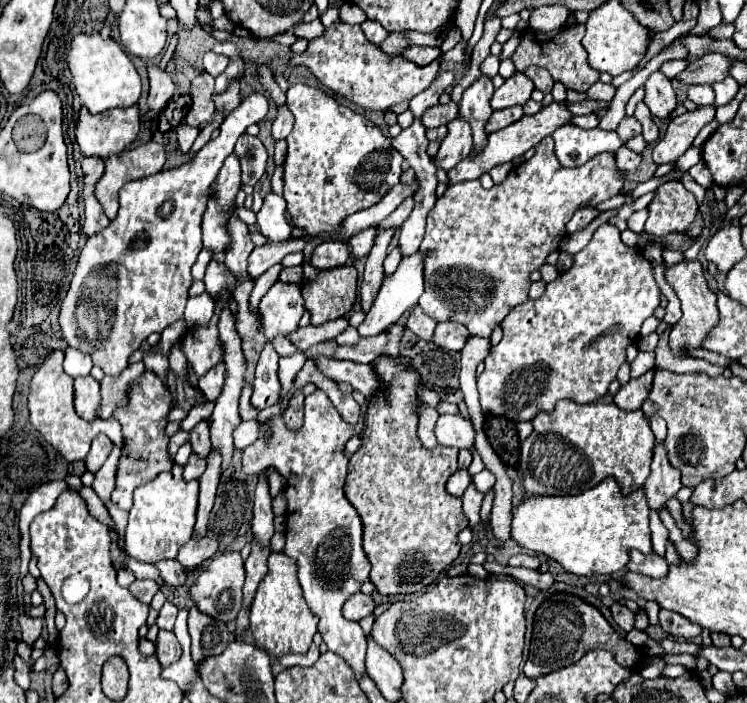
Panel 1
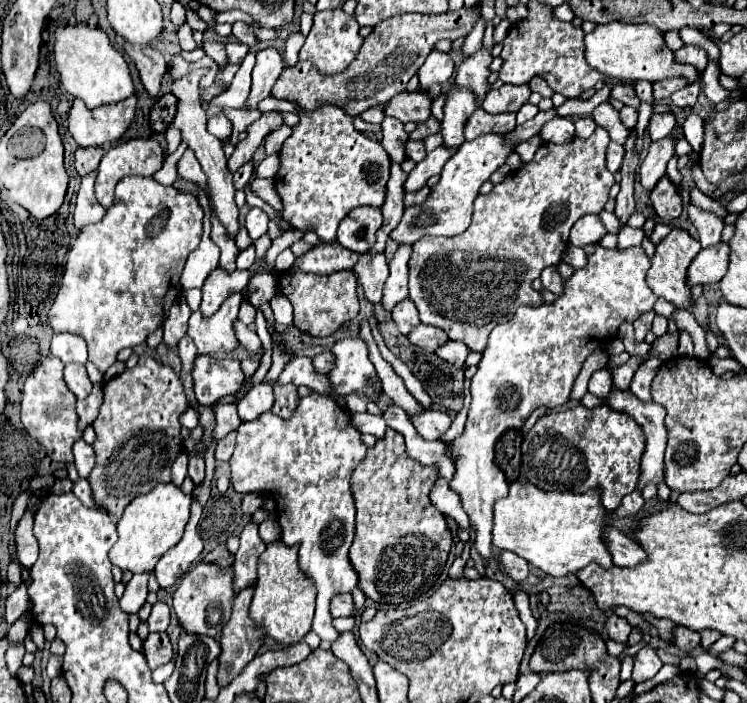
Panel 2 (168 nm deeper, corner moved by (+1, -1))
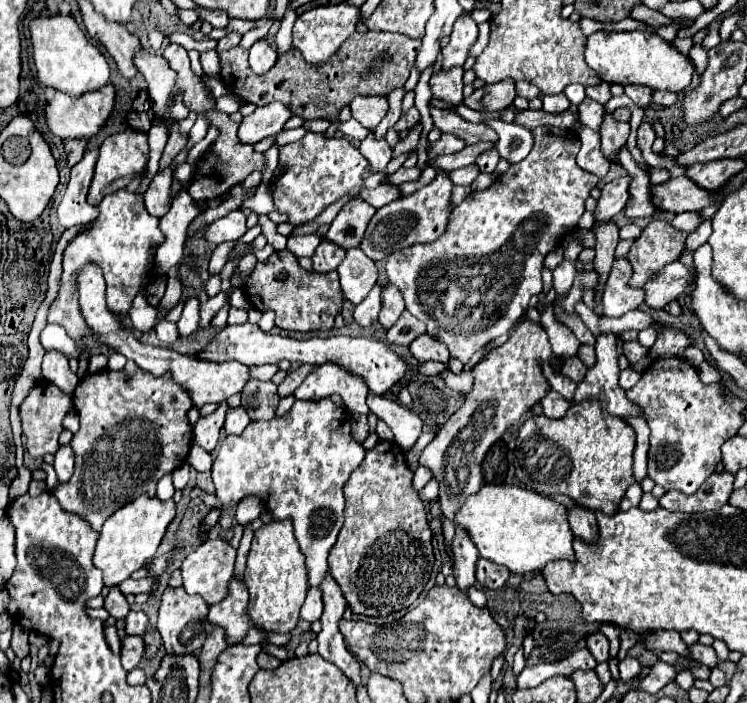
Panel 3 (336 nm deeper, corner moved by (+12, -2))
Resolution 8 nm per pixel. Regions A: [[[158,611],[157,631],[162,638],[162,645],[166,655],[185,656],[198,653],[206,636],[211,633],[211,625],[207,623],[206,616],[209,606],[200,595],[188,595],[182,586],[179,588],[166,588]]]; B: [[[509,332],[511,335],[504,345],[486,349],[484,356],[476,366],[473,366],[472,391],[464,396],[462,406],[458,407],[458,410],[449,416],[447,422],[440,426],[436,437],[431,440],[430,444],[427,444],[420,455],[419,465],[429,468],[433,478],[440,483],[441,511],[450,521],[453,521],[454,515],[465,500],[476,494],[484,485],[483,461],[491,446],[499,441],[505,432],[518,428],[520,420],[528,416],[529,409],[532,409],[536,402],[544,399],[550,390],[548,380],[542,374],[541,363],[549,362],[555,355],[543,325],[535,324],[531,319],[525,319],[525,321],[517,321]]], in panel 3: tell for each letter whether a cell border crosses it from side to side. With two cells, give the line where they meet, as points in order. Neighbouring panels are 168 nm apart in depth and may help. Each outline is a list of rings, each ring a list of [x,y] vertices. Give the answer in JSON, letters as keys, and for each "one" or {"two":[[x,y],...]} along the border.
{"A":"one","B":"one"}

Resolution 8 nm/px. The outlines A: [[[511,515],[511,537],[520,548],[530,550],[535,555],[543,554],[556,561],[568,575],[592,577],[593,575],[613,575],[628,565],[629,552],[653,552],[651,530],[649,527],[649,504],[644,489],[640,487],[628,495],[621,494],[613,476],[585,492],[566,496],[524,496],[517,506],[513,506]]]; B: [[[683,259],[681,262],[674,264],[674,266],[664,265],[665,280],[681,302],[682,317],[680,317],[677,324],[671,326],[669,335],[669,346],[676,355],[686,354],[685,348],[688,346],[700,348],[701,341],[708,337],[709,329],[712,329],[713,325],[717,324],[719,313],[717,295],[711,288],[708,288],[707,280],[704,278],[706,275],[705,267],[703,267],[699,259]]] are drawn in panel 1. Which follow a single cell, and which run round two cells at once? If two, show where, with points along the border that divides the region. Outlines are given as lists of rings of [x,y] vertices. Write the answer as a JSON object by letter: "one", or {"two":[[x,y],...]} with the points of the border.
{"A":"one","B":"one"}

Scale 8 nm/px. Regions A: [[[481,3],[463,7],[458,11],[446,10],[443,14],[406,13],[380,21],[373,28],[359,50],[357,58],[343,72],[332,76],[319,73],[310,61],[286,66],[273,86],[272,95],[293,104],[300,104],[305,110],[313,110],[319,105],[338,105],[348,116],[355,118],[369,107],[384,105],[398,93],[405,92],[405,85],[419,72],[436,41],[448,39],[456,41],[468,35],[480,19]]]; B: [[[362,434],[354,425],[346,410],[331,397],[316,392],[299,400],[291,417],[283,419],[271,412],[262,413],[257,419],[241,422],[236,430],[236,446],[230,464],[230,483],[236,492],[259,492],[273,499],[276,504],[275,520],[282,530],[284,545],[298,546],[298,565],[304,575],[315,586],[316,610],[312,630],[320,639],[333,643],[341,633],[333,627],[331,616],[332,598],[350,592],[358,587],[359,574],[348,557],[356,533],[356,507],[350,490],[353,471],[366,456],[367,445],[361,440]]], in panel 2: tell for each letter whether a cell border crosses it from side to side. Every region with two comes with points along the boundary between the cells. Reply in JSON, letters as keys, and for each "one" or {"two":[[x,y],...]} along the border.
{"A":"one","B":"one"}

